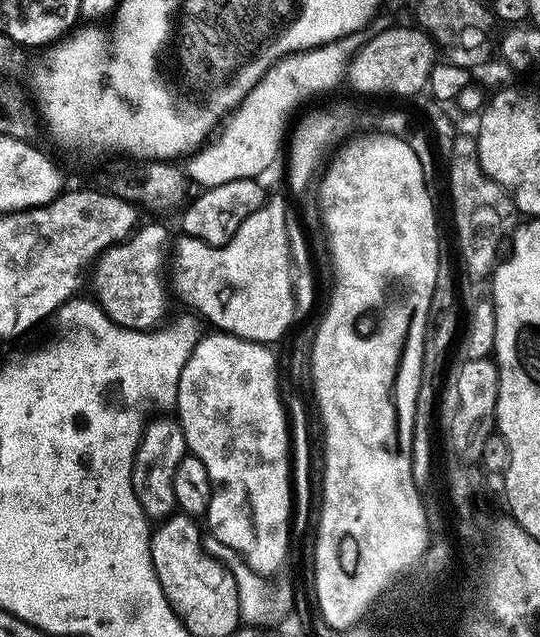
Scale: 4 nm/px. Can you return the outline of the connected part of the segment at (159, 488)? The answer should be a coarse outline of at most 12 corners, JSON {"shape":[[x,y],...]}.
{"shape":[[174,417],[146,423],[133,492],[148,519],[174,513],[173,472],[188,453]]}

